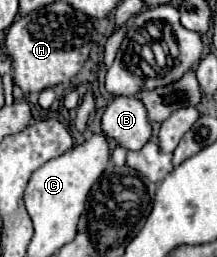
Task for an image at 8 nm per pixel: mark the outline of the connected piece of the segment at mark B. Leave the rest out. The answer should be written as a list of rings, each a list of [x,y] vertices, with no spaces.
[[[117,95],[111,105],[107,105],[101,119],[103,133],[125,149],[141,149],[151,137],[151,121],[147,109],[137,97]]]

